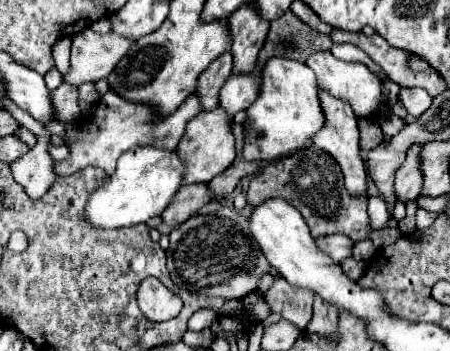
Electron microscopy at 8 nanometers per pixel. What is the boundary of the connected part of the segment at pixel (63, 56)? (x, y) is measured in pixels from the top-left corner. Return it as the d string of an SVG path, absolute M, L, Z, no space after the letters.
M71 36L59 38L53 46L53 60L61 74L65 74L69 70L69 48L71 48Z

